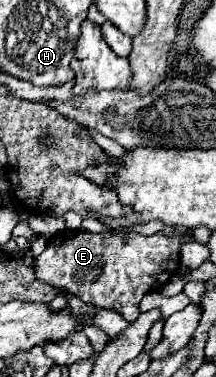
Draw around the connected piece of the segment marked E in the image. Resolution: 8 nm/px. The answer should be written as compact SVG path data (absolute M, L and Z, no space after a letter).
M65 229L53 235L47 249L35 257L35 279L61 287L85 303L111 307L133 323L139 317L141 297L147 291L159 291L167 281L171 281L173 273L179 271L179 235L185 231L187 229L177 229L175 237L167 237L161 231L145 237L137 233L101 235L85 229Z

